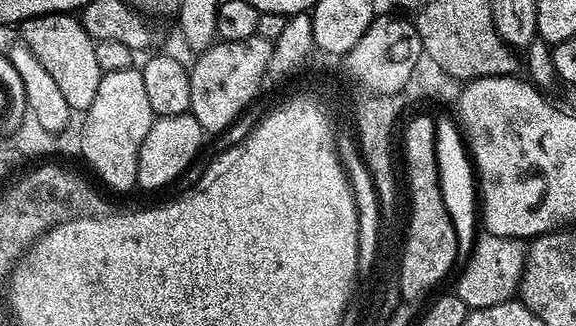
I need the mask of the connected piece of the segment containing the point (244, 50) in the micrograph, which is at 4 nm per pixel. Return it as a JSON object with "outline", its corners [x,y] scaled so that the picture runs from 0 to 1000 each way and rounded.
{"outline":[[[443,104],[427,113],[427,126],[377,126],[339,172],[340,196],[332,196],[326,221],[330,347],[358,408],[394,399],[450,294],[444,288],[465,224],[472,135]]]}

